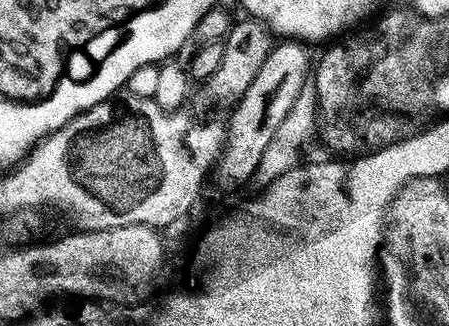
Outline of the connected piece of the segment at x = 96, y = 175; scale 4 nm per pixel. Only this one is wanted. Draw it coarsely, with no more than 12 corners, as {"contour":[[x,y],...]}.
{"contour":[[141,114],[73,140],[90,194],[138,199],[161,179]]}

